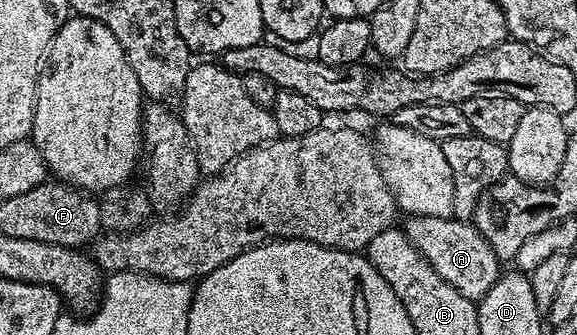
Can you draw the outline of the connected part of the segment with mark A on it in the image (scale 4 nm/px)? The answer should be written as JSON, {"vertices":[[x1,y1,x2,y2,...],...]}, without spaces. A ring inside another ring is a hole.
{"vertices":[[409,217,403,225,407,239,435,267,435,271,451,283,463,296,471,302,480,301,487,291,497,282,503,272,502,262,497,260,495,251,491,251,491,243,483,239,483,235,468,221,459,221,456,217]]}

